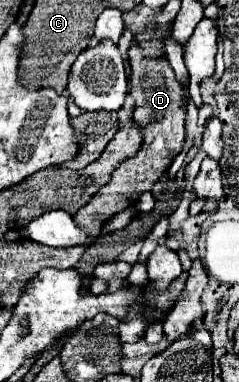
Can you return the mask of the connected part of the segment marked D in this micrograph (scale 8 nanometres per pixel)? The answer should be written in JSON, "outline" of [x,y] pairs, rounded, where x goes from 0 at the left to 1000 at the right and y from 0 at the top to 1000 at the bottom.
{"outline":[[[561,123],[536,134],[544,149],[544,249],[569,270],[552,327],[586,332],[594,343],[594,385],[561,411],[536,411],[510,421],[460,474],[410,495],[410,505],[305,565],[310,584],[351,599],[377,620],[410,620],[427,589],[485,563],[494,552],[552,542],[594,505],[636,500],[636,490],[678,469],[686,448],[711,437],[720,416],[762,395],[770,385],[770,296],[778,270],[762,254],[762,228],[728,202],[720,175],[695,154],[619,154],[586,123]]]}

